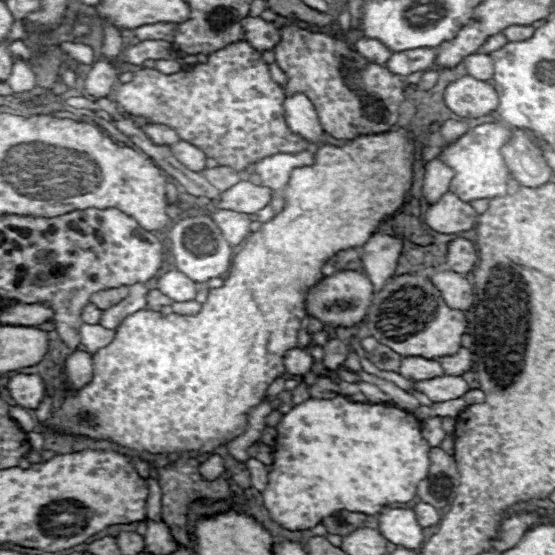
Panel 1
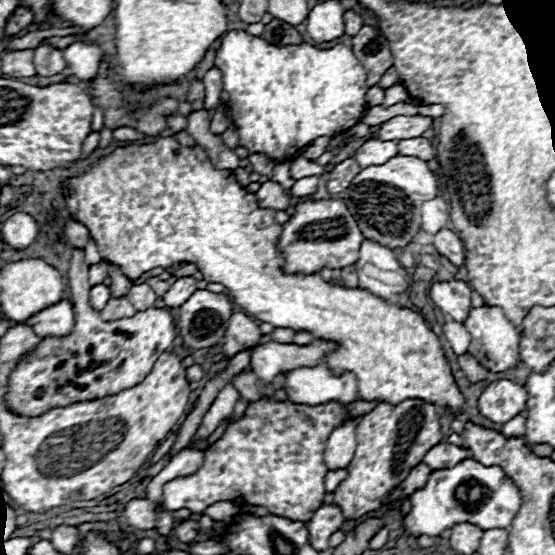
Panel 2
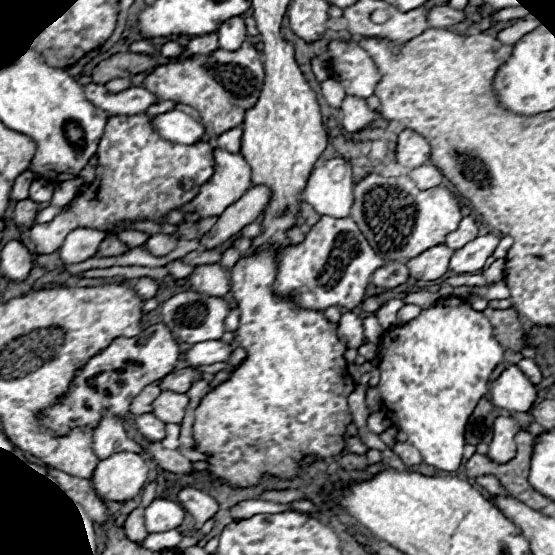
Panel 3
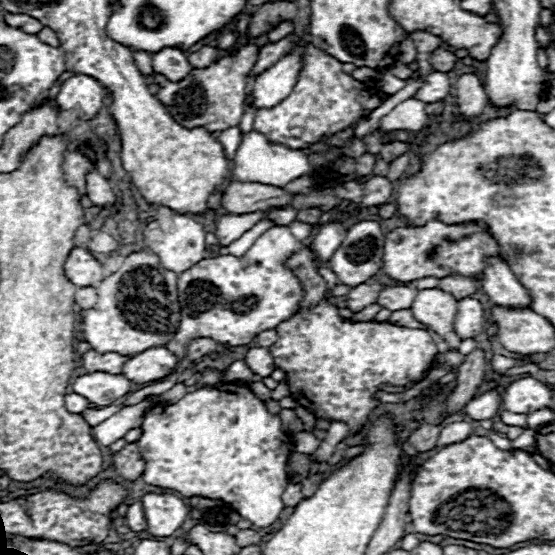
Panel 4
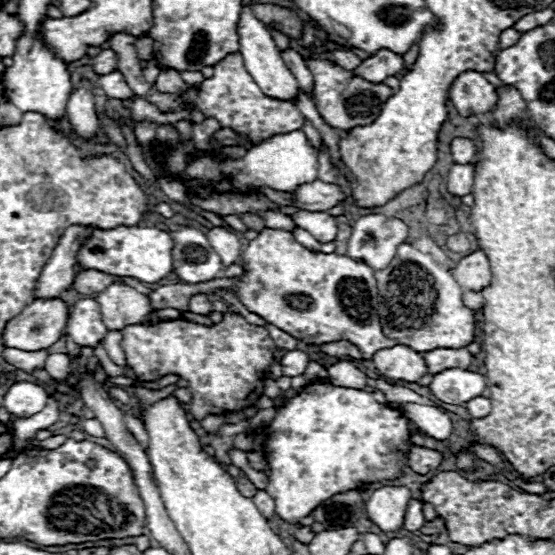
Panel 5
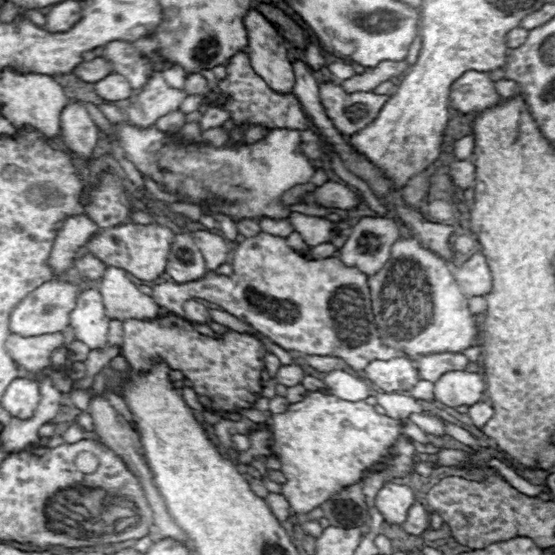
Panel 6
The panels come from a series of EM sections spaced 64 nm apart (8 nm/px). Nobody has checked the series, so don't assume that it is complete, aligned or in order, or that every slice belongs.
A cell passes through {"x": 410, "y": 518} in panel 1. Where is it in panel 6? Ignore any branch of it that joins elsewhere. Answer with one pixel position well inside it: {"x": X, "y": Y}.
{"x": 392, "y": 502}

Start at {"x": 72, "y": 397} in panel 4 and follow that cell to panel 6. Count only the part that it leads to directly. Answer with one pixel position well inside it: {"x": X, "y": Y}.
{"x": 480, "y": 413}

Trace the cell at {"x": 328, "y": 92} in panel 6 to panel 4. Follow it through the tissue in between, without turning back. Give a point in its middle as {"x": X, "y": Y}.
{"x": 213, "y": 97}

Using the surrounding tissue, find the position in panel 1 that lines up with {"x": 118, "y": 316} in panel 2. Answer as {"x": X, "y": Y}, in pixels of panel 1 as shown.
{"x": 106, "y": 287}

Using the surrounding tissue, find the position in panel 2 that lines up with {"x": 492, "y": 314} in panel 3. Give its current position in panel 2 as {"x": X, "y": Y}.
{"x": 372, "y": 80}

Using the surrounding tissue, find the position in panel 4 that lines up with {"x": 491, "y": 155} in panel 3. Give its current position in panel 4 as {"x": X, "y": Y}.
{"x": 30, "y": 315}

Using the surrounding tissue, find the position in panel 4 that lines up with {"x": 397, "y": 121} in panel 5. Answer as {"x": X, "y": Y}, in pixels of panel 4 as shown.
{"x": 157, "y": 121}

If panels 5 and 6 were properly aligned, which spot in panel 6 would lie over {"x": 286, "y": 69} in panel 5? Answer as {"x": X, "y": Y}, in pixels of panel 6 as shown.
{"x": 292, "y": 72}

